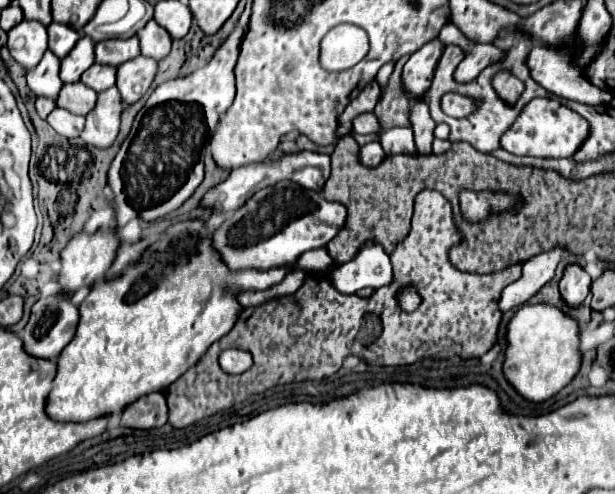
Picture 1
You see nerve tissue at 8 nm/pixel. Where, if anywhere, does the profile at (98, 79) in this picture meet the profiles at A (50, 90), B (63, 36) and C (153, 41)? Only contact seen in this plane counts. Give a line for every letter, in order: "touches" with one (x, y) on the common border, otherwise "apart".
A: apart
B: apart
C: apart

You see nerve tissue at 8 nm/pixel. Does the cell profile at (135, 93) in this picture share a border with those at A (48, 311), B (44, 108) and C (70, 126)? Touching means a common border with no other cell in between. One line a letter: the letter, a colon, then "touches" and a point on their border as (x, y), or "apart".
A: apart
B: apart
C: apart

